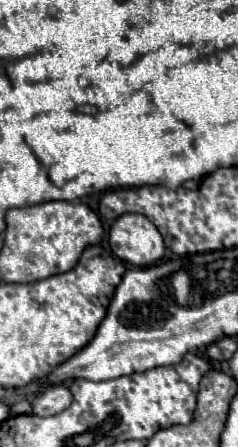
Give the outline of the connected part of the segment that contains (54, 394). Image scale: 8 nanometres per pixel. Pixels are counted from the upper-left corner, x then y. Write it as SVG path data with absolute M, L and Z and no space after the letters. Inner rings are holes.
M53 385L49 389L45 389L43 393L39 393L33 399L33 413L47 417L47 415L57 415L63 409L67 409L71 405L73 397L69 393L69 389L65 385Z

